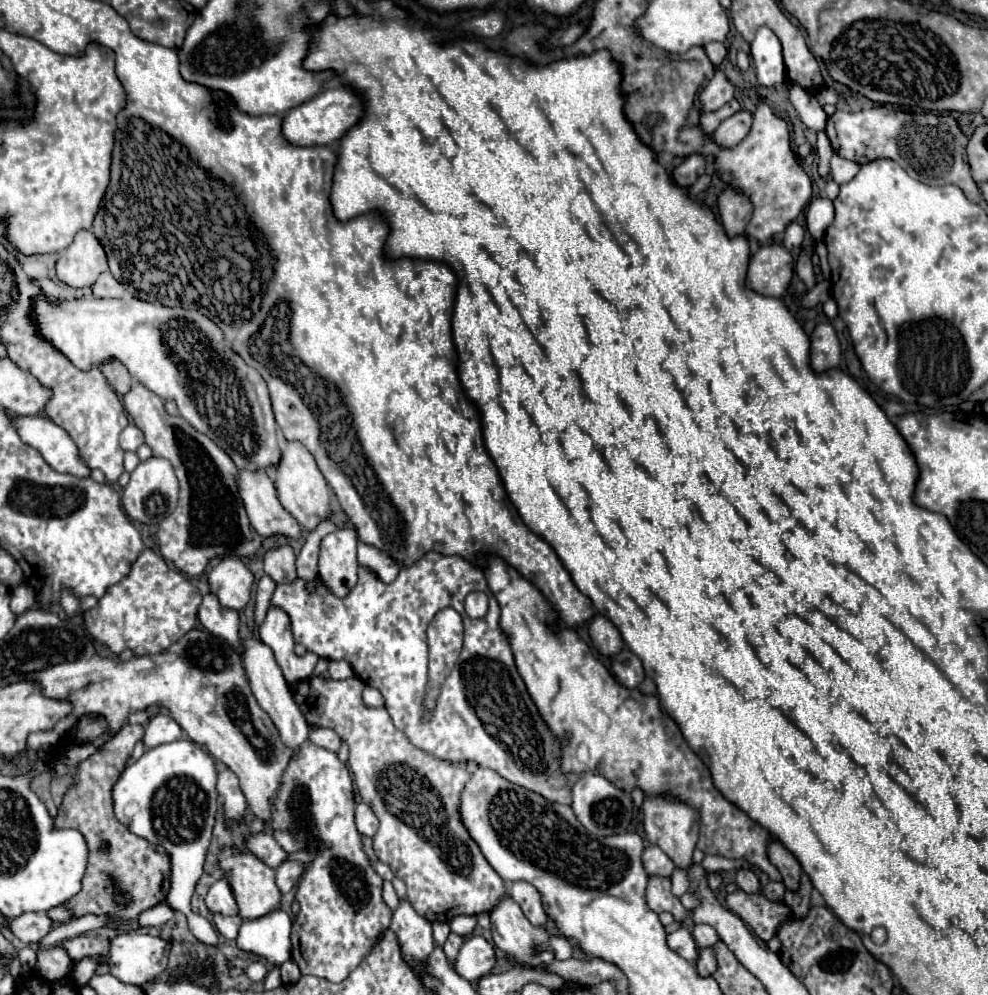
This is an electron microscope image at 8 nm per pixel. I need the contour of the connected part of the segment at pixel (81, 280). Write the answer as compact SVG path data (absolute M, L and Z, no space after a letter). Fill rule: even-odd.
M79 231L73 243L59 253L57 279L71 287L91 287L97 277L107 271L107 257L91 231Z

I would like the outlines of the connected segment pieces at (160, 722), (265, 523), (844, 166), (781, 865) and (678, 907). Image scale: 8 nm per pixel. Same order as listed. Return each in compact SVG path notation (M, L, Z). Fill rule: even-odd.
M157 713L149 719L147 723L147 729L145 729L145 737L143 737L143 743L147 749L153 749L157 745L163 745L163 743L171 743L171 741L177 741L183 737L183 731L179 727L179 723L165 715L165 713Z
M239 471L239 487L251 527L261 537L285 535L295 541L301 539L299 523L281 507L275 483L265 471Z
M833 153L831 157L831 175L835 179L835 183L847 183L849 179L853 179L853 175L859 171L859 163L853 163L849 159L843 159L839 155Z
M773 841L769 845L769 859L781 871L785 887L789 891L799 891L799 877L803 873L801 865L799 865L799 861L779 841Z
M649 877L647 903L655 913L673 913L675 921L683 921L683 917L687 915L687 909L681 905L681 901L671 895L671 881L665 877Z

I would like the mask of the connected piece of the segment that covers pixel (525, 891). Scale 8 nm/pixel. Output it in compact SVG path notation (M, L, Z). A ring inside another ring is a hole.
M527 881L511 883L509 885L509 897L521 907L521 911L525 913L525 917L533 925L545 925L547 915L545 915L545 909L541 905L541 895L531 883L527 883Z

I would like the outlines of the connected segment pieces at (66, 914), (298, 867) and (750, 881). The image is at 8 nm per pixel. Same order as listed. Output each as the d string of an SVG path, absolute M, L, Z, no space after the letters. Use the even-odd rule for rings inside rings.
M59 906L48 911L50 919L55 923L63 923L73 917L72 911L66 906Z
M285 861L285 863L277 869L277 887L281 889L281 893L293 891L293 889L297 887L301 875L303 875L303 863Z
M739 869L735 881L737 881L737 885L739 885L745 893L749 893L749 895L755 895L755 893L761 891L759 877L757 877L751 869Z

